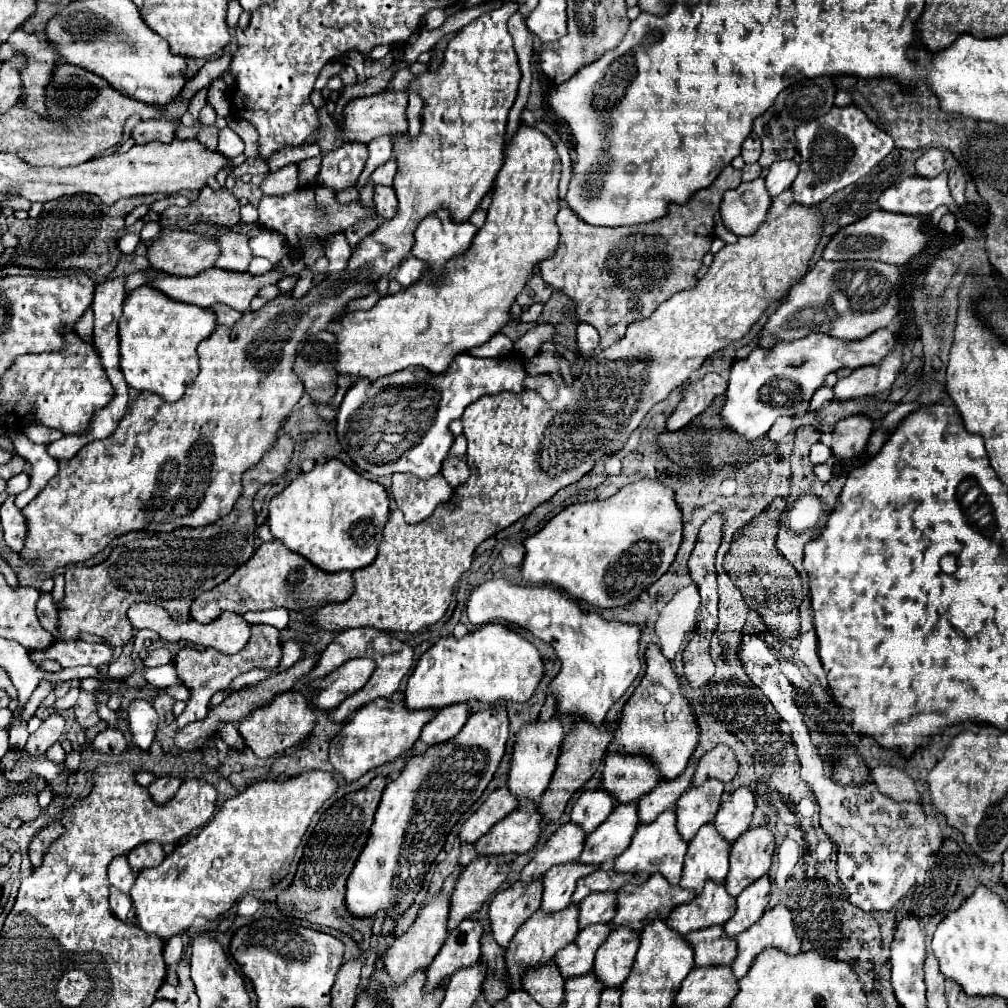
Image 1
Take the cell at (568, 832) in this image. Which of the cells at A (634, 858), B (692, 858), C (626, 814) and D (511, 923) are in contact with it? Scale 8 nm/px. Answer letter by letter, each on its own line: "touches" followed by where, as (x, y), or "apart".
A: apart
B: apart
C: touches (582, 847)
D: touches (526, 884)

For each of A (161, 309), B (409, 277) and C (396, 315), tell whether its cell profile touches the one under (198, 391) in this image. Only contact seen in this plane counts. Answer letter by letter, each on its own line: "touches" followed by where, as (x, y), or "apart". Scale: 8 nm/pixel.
A: touches (192, 381)
B: touches (400, 264)
C: touches (499, 168)

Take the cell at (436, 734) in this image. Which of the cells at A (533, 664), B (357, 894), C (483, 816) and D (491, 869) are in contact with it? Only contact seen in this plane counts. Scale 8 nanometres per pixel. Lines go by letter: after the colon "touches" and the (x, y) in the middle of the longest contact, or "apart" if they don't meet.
A: touches (451, 705)
B: touches (452, 737)
C: apart
D: apart

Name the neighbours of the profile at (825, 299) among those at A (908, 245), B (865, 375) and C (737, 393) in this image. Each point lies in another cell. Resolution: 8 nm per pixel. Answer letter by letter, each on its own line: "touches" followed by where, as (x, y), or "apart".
A: touches (864, 259)
B: apart
C: touches (832, 336)

